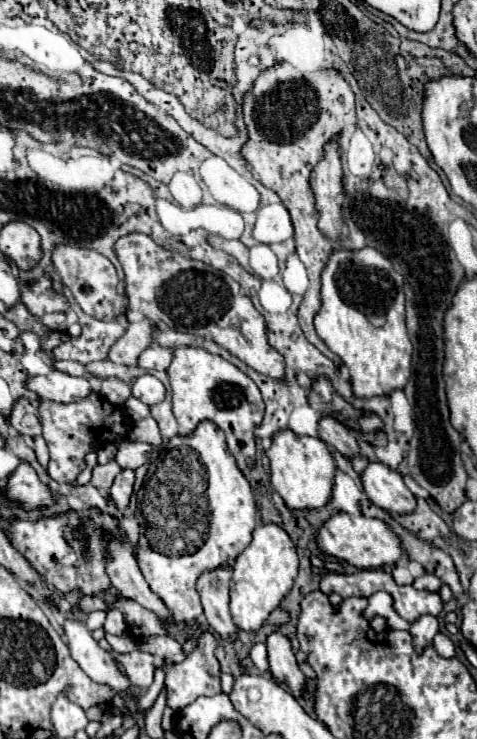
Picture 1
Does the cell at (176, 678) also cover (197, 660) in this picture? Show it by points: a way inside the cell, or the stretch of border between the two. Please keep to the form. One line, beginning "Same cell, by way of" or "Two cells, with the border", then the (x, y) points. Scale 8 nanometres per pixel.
Same cell, by way of (179, 672)

